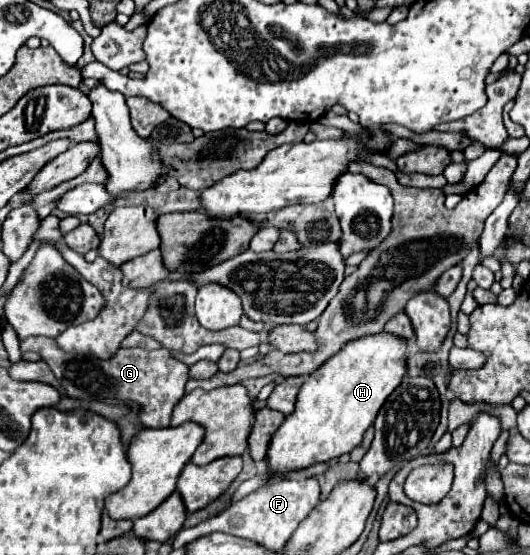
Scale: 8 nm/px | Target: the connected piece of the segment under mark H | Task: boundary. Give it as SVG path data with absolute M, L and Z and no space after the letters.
M381 332L349 342L339 354L315 370L299 390L293 414L285 416L269 442L267 472L271 476L285 476L315 462L339 458L359 446L379 408L405 376L405 348L407 342L403 338Z

